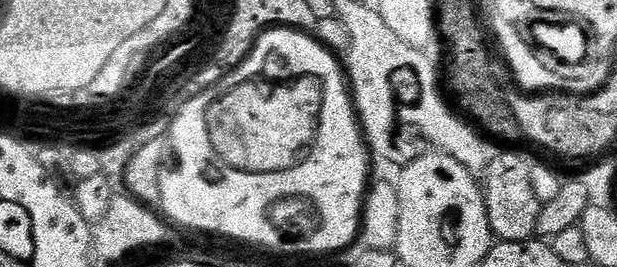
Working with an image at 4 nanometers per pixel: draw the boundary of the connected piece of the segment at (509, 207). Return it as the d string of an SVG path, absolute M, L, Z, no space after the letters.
M495 153L484 171L488 224L497 241L529 242L538 234L538 217L542 211L542 202L532 188L531 165L531 159L526 159L522 154Z

